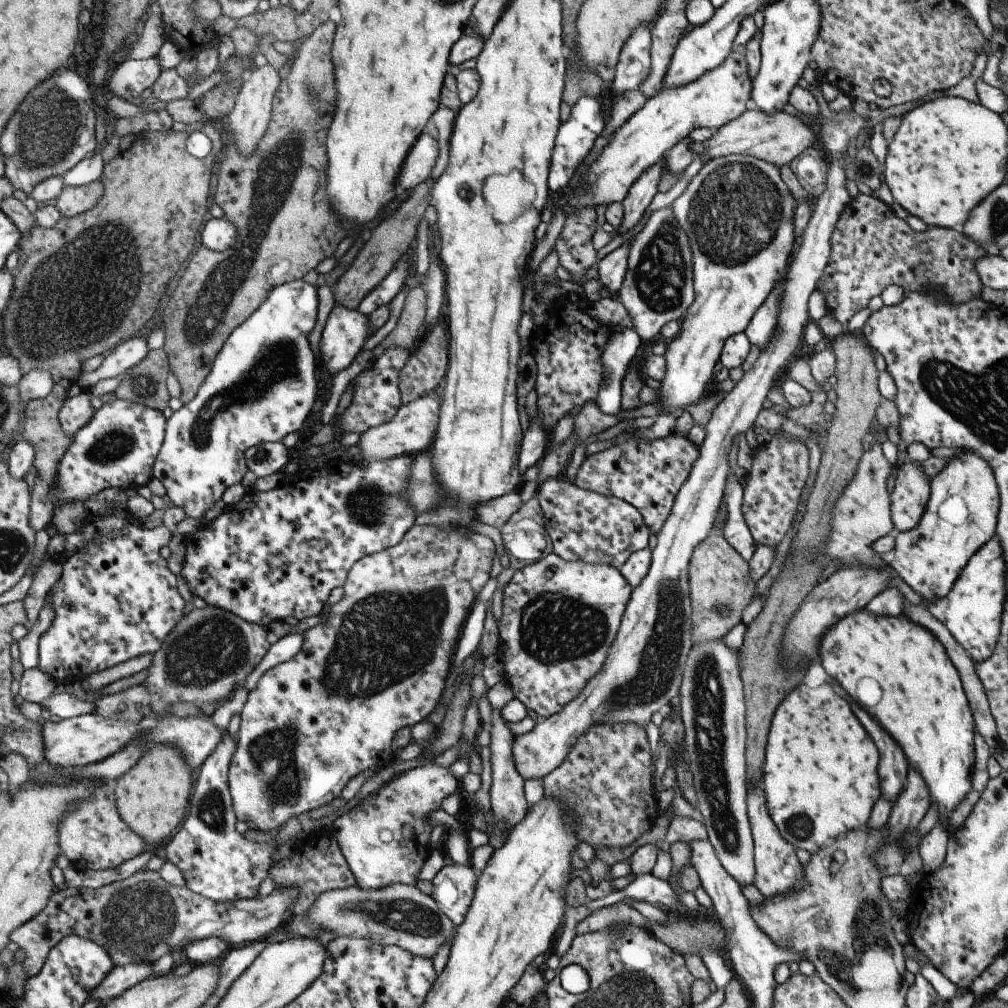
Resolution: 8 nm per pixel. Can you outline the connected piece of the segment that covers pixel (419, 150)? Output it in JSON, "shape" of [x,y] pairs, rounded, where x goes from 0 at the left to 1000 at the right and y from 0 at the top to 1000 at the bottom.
{"shape":[[[418,133],[412,139],[406,155],[402,157],[402,161],[398,165],[398,171],[394,175],[394,185],[404,188],[404,187],[414,185],[422,177],[426,177],[428,167],[434,159],[434,151],[436,151],[434,141],[426,133]]]}

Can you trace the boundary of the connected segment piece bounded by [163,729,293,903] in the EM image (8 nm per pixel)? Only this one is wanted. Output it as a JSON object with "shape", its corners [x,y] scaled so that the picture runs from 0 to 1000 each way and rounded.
{"shape":[[[223,723],[223,728],[219,732],[219,736],[213,740],[213,744],[209,746],[208,750],[205,750],[205,753],[193,765],[191,782],[188,786],[185,809],[181,816],[162,837],[166,855],[173,857],[174,861],[178,862],[184,874],[184,880],[190,886],[214,896],[225,896],[227,893],[239,893],[241,891],[253,891],[256,887],[256,880],[261,875],[261,871],[265,869],[267,860],[270,858],[269,849],[275,843],[275,839],[291,835],[290,833],[283,833],[283,835],[265,834],[265,837],[259,837],[245,833],[241,827],[237,827],[233,823],[234,812],[231,808],[230,794],[225,778],[226,758],[229,750],[231,750],[231,746],[233,746],[233,741],[234,736]]]}

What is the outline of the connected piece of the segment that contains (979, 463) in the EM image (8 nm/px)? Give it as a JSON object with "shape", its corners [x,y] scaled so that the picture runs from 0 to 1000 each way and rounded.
{"shape":[[[951,444],[948,452],[939,455],[936,466],[924,474],[922,486],[922,494],[912,518],[904,526],[886,529],[886,556],[881,560],[892,573],[914,592],[917,599],[924,599],[932,592],[938,591],[959,556],[988,530],[992,499],[983,464],[973,456],[973,452],[967,452],[955,444]]]}

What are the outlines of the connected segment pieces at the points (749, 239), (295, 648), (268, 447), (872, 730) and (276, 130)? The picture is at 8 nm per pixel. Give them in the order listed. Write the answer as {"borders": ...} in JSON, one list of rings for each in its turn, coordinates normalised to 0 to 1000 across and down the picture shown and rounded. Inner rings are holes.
{"borders":[[[[727,153],[705,157],[705,159],[697,163],[697,165],[693,167],[693,170],[687,175],[681,187],[676,190],[676,193],[668,198],[665,204],[666,208],[668,208],[668,216],[672,218],[674,226],[682,232],[682,240],[684,240],[686,246],[688,297],[688,300],[686,300],[686,304],[682,306],[680,313],[675,317],[674,331],[672,331],[668,337],[661,340],[661,346],[658,351],[658,353],[660,353],[660,373],[658,373],[658,377],[654,379],[654,390],[652,390],[651,401],[656,412],[670,411],[670,409],[678,408],[680,403],[684,403],[684,401],[688,402],[699,393],[699,383],[703,381],[703,377],[705,377],[705,373],[707,373],[707,363],[711,361],[714,355],[717,340],[723,333],[738,329],[749,308],[757,302],[757,299],[761,296],[761,293],[765,290],[769,282],[777,276],[780,266],[782,265],[785,244],[787,244],[787,214],[790,200],[775,179],[772,166],[743,154]]],[[[298,627],[287,628],[280,633],[277,633],[275,637],[267,641],[267,644],[263,647],[261,653],[259,653],[257,659],[255,659],[253,664],[244,672],[240,682],[245,686],[245,688],[247,688],[251,683],[253,683],[255,675],[257,675],[261,668],[275,659],[288,655],[293,651],[293,649],[295,649],[295,647],[297,647],[299,639],[301,639],[301,630]]],[[[279,438],[249,441],[242,448],[243,462],[253,472],[261,474],[279,467],[287,452],[287,445]]],[[[846,700],[846,708],[856,718],[858,726],[864,730],[870,746],[872,746],[872,758],[870,758],[870,770],[872,770],[873,790],[880,796],[888,793],[898,778],[898,752],[890,738],[870,720],[868,714],[860,706],[856,706],[852,700]]],[[[327,20],[320,21],[311,30],[311,32],[295,43],[293,53],[288,58],[289,68],[285,75],[279,78],[275,91],[271,94],[270,108],[268,111],[268,118],[265,122],[265,127],[261,132],[261,135],[257,138],[257,141],[251,147],[248,155],[239,155],[235,149],[233,149],[233,143],[230,143],[229,135],[227,135],[227,129],[223,128],[223,133],[227,139],[226,144],[223,147],[223,153],[217,163],[217,169],[215,169],[215,179],[213,179],[213,191],[211,192],[212,200],[219,206],[221,216],[225,220],[229,220],[233,226],[235,226],[235,236],[233,236],[233,242],[229,243],[229,246],[221,248],[221,250],[209,250],[204,246],[198,245],[198,247],[189,254],[189,258],[186,262],[186,266],[176,282],[174,287],[170,290],[169,294],[165,298],[165,303],[161,310],[161,321],[162,329],[164,329],[163,340],[161,343],[164,353],[166,353],[166,359],[168,359],[168,368],[170,368],[179,383],[179,393],[177,396],[181,401],[186,401],[195,389],[197,382],[201,379],[203,373],[207,369],[208,363],[210,362],[211,356],[217,346],[221,343],[225,333],[235,325],[240,319],[243,319],[255,306],[257,302],[261,302],[261,298],[265,296],[265,293],[271,286],[275,286],[278,282],[283,280],[289,280],[290,278],[297,278],[299,275],[306,270],[311,268],[320,256],[328,256],[332,244],[340,238],[342,234],[342,226],[336,218],[332,218],[330,214],[324,212],[324,202],[322,202],[322,194],[320,194],[320,179],[322,179],[322,147],[320,147],[320,139],[322,139],[322,129],[324,129],[324,123],[328,119],[328,109],[330,109],[330,95],[332,95],[332,87],[330,87],[330,73],[328,73],[328,58],[326,58],[326,52],[328,52],[328,40],[330,40],[330,32],[332,32],[332,23]]]]}

